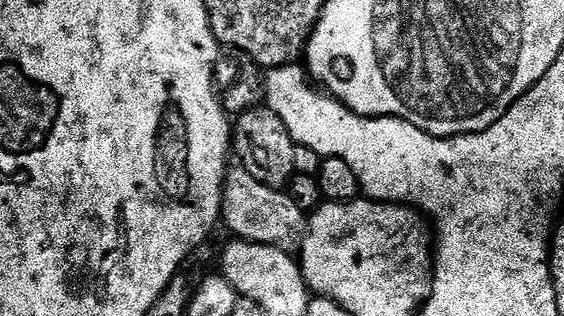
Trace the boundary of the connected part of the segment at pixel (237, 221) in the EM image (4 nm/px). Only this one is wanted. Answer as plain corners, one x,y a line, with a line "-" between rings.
229,170
224,184
222,219
225,224
228,222
229,229
233,231
231,234
251,243
265,243
271,247
295,244
306,227
306,213
300,208
299,202
287,190
266,185
255,179
251,170
244,170

